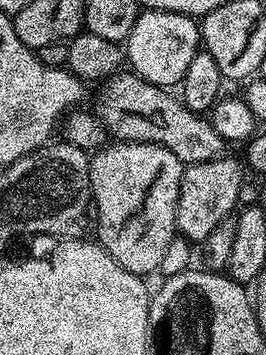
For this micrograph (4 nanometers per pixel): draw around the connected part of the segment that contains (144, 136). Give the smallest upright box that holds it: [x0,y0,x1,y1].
[94,70,226,166]

